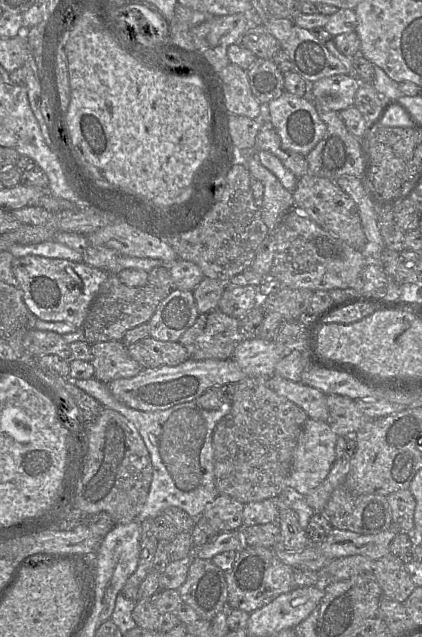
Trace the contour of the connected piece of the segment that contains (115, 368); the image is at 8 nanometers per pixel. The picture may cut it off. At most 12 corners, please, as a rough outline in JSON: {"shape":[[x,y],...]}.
{"shape":[[122,341],[91,344],[94,378],[109,383],[144,369]]}

